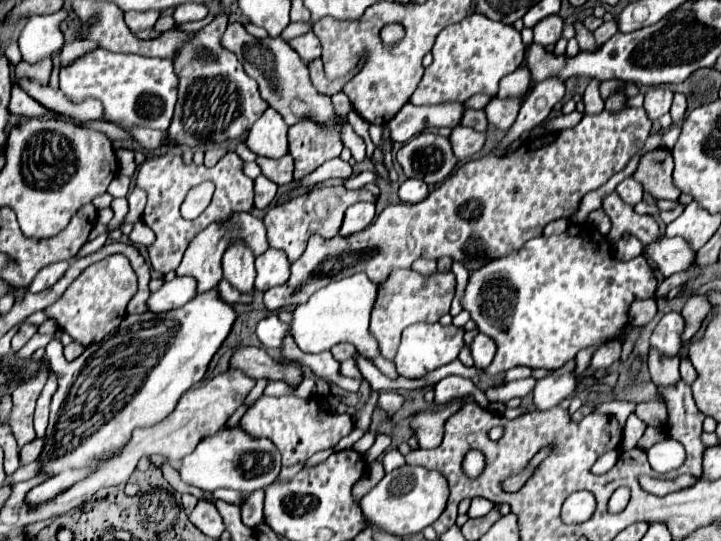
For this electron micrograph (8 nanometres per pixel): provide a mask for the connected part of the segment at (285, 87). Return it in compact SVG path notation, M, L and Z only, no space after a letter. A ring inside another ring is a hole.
M230 23L220 43L238 57L238 61L244 65L244 71L258 83L262 99L268 103L268 107L272 107L282 115L288 127L296 125L300 119L314 119L318 125L324 125L324 129L328 131L330 127L336 127L336 123L342 121L336 115L330 97L320 95L314 89L308 75L308 65L296 55L296 51L282 37L256 39L248 35L240 23Z

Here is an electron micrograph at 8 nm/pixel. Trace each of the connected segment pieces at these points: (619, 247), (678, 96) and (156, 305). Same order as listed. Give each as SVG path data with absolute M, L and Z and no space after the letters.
M633 235L628 238L623 237L615 244L614 257L621 261L627 261L641 255L643 248L641 242Z
M674 93L674 99L672 99L672 107L670 107L670 115L672 115L672 121L680 121L686 113L686 97L682 93Z
M174 277L164 283L156 293L148 297L148 311L164 313L170 309L184 307L196 295L196 281L188 277Z

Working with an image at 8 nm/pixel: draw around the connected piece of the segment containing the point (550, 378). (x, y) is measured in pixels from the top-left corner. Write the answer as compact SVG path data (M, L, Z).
M568 361L564 367L548 373L544 379L536 381L534 405L536 409L552 409L562 399L570 397L576 389L576 373L572 371L576 361Z

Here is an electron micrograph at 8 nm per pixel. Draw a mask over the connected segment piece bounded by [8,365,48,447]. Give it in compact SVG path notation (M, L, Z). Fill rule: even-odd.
M42 365L40 371L30 381L24 381L12 393L12 413L10 413L8 423L10 423L10 429L12 429L14 437L16 437L18 447L24 447L26 443L36 439L32 417L34 417L36 399L38 399L40 391L42 391L46 379L48 379L48 371Z

